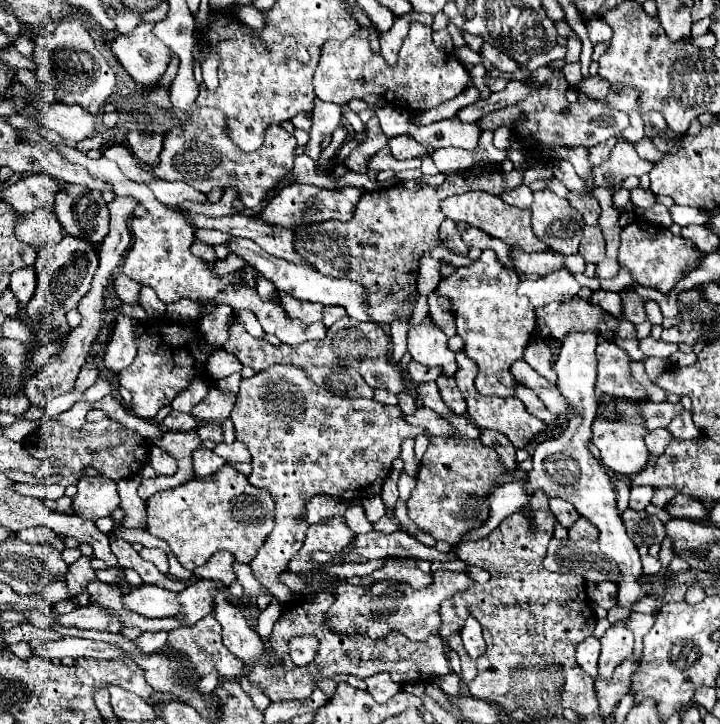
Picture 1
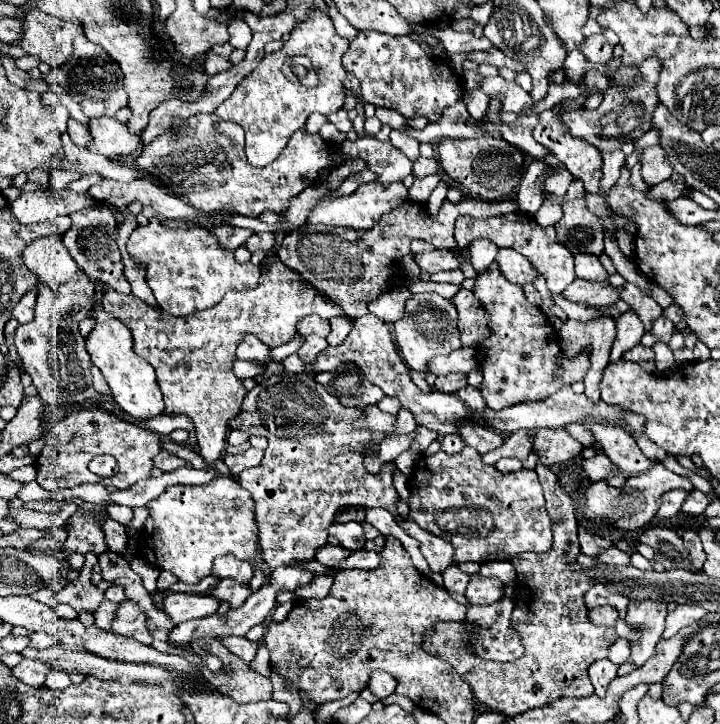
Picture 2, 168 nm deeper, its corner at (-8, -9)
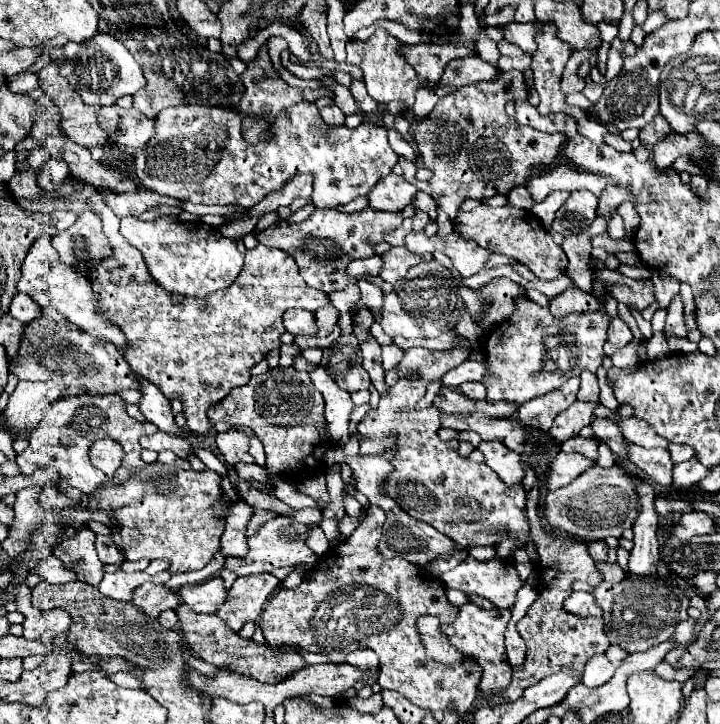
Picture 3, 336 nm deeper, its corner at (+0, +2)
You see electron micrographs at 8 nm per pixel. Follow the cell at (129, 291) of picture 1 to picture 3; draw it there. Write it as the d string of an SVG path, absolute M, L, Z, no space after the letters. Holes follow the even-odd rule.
M93 211L79 213L77 221L69 229L53 237L53 247L71 267L79 267L83 263L95 265L113 253L109 239L103 235L101 219Z

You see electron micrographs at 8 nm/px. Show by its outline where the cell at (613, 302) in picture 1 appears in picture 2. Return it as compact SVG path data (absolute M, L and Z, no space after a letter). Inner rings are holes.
M633 310L615 318L615 324L617 324L617 336L615 336L615 342L611 348L611 362L619 360L623 356L623 352L637 346L643 336L643 322L639 320L639 316Z

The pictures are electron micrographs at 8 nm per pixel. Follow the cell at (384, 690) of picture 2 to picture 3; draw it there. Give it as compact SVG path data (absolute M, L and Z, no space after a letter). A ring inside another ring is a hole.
M357 649L345 655L345 663L355 665L357 669L363 671L377 671L379 669L379 659L371 649Z

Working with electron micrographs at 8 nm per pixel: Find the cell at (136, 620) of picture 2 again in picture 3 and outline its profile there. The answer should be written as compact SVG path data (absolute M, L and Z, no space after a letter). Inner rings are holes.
M143 583L141 587L135 589L131 603L143 611L147 617L159 617L161 611L165 609L177 609L179 599L175 597L175 593L163 585L155 585L155 583Z

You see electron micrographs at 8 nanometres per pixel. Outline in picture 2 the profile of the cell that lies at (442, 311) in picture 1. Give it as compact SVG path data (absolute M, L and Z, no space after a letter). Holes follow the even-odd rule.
M461 288L455 298L451 298L459 312L459 330L461 330L461 342L463 346L479 346L479 340L487 336L487 316L479 302L475 300L475 294L471 290Z

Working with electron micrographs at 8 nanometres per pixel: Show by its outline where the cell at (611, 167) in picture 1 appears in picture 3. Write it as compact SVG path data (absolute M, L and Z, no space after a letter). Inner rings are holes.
M669 133L667 137L663 137L655 147L653 147L653 161L655 165L663 165L665 167L671 167L673 161L677 157L683 157L683 155L689 155L695 147L699 147L703 141L699 141L697 133L685 133L685 135L679 135L679 133Z

